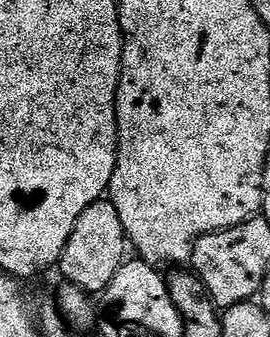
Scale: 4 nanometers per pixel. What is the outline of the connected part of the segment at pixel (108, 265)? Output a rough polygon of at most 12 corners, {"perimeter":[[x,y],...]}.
{"perimeter":[[92,203],[66,240],[60,270],[100,295],[127,260],[128,225]]}

